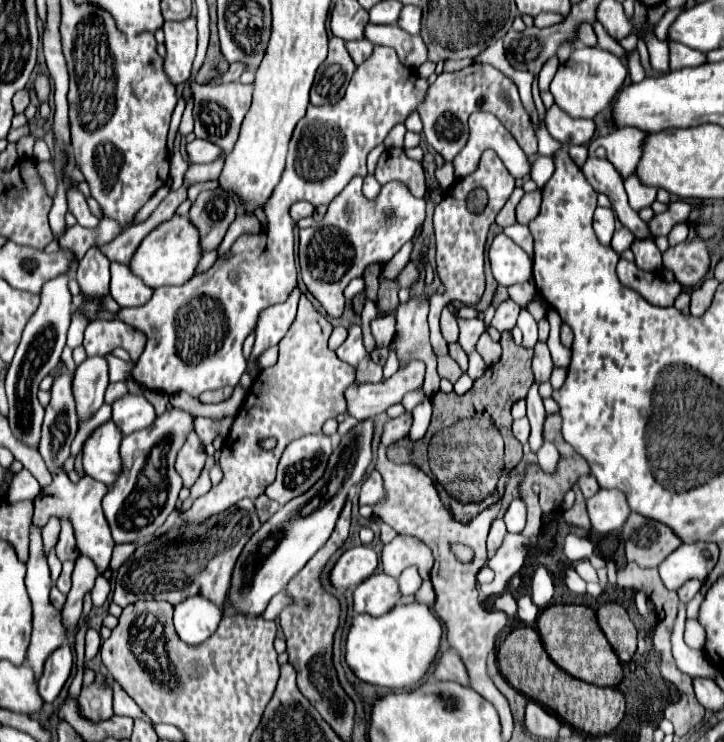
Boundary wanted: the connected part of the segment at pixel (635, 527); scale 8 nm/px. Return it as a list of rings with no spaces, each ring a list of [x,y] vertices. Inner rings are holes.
[[[635,512],[623,526],[623,542],[627,560],[633,560],[643,568],[657,568],[671,552],[675,552],[675,548],[683,544],[671,528]]]

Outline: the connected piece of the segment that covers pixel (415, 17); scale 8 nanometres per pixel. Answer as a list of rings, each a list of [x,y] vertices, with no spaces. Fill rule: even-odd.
[[[405,6],[401,10],[397,26],[401,26],[405,32],[419,34],[421,32],[421,8],[419,6]]]

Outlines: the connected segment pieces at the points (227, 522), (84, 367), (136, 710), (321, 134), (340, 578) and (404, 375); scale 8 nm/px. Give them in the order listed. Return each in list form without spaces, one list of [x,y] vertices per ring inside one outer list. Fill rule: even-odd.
[[[249,498],[239,500],[239,504],[227,508],[227,512],[219,516],[211,516],[205,524],[173,526],[161,538],[139,544],[131,558],[115,572],[113,602],[123,608],[137,600],[167,600],[179,604],[189,596],[203,594],[219,606],[227,604],[227,588],[231,588],[235,560],[259,528],[261,520]]]
[[[87,358],[83,364],[77,366],[77,372],[73,376],[73,396],[79,422],[87,420],[87,416],[93,416],[101,408],[107,384],[109,376],[105,358]]]
[[[107,678],[107,682],[111,684],[111,690],[113,690],[113,710],[115,710],[117,716],[141,718],[141,720],[145,720],[145,722],[149,722],[153,726],[153,722],[147,720],[147,716],[143,716],[143,710],[139,706],[135,706],[135,702],[131,702],[127,692],[123,692],[123,688],[119,688],[119,684],[115,684],[113,678]]]
[[[375,46],[373,54],[357,66],[351,84],[347,88],[347,94],[337,102],[337,104],[327,104],[327,106],[309,106],[307,114],[299,120],[295,126],[293,138],[289,142],[289,154],[287,154],[287,164],[283,170],[283,176],[279,184],[273,190],[273,196],[269,196],[267,204],[263,204],[265,212],[265,230],[259,234],[243,234],[241,238],[235,240],[229,252],[217,258],[217,262],[193,276],[187,284],[183,286],[165,286],[157,288],[153,292],[153,298],[137,308],[121,308],[117,314],[111,314],[107,310],[97,312],[93,320],[121,320],[135,330],[141,330],[147,336],[147,346],[143,354],[139,356],[135,368],[133,368],[133,378],[141,386],[165,394],[177,394],[181,390],[199,396],[205,390],[217,390],[225,386],[237,386],[241,374],[247,368],[247,362],[241,352],[241,344],[247,338],[247,334],[253,332],[255,320],[261,310],[265,310],[271,304],[285,302],[289,292],[297,284],[297,270],[295,270],[295,242],[293,242],[293,228],[295,222],[291,220],[289,208],[291,204],[299,200],[307,200],[313,206],[319,204],[329,204],[349,182],[353,176],[365,176],[365,158],[367,154],[377,146],[383,144],[385,136],[389,130],[405,122],[405,118],[423,104],[425,96],[429,90],[427,78],[413,76],[413,70],[407,68],[399,56],[395,56],[393,48],[387,46]],[[187,340],[187,360],[181,358],[181,346]]]
[[[371,546],[349,548],[339,560],[341,564],[335,564],[331,572],[331,584],[341,590],[355,588],[377,568],[377,552]]]
[[[409,362],[407,368],[395,372],[391,378],[385,378],[377,384],[355,384],[347,388],[347,414],[357,420],[373,418],[385,412],[389,406],[399,404],[403,396],[411,390],[423,386],[425,368],[419,362]]]

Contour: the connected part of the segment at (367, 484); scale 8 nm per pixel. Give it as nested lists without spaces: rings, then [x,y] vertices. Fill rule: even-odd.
[[[373,470],[367,480],[363,482],[363,488],[361,488],[361,496],[359,496],[359,504],[365,506],[365,504],[377,504],[379,500],[383,500],[385,496],[385,488],[383,488],[383,478],[379,476],[377,470]]]

